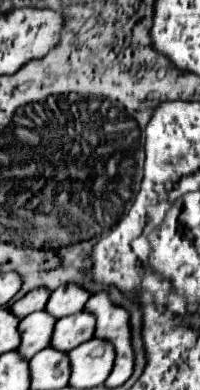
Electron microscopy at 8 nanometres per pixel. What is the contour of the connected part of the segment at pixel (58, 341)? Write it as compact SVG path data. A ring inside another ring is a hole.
M78 311L76 315L58 319L50 339L50 347L68 353L70 349L90 341L94 333L94 323L94 317L86 311Z

